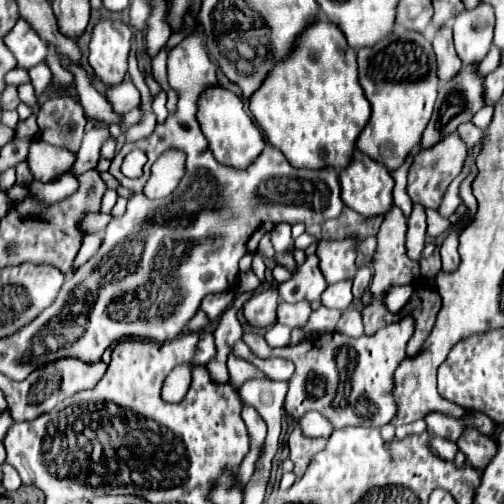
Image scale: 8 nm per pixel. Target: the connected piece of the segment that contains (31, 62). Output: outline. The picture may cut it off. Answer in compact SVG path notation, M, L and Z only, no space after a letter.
M18 18L16 26L4 36L4 44L18 58L18 66L26 70L42 62L48 54L48 46L24 18Z

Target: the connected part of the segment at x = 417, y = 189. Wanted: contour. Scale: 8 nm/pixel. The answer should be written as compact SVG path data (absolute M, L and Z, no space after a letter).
M448 136L440 144L428 148L428 150L420 150L414 156L414 162L412 162L410 172L408 172L406 190L410 192L412 202L436 210L438 204L440 204L442 194L448 188L448 184L460 174L460 170L464 166L464 158L466 158L466 146L464 146L464 142L458 136Z

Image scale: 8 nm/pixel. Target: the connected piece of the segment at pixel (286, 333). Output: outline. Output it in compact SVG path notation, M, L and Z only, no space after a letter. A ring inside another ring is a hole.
M274 324L266 334L266 342L270 346L288 346L290 344L290 328L284 324Z

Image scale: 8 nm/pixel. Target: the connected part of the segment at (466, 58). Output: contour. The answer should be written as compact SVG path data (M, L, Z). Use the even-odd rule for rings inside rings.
M480 4L472 12L462 12L452 22L456 54L464 66L480 62L490 46L494 32L494 10L490 4Z

